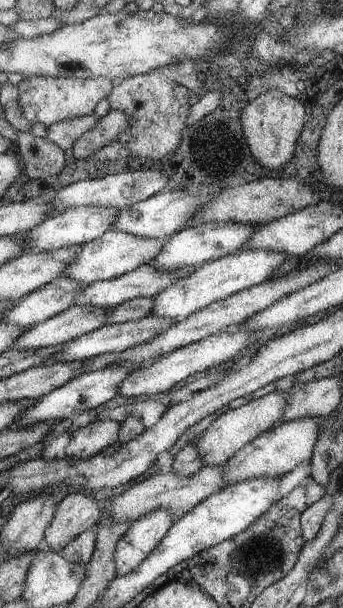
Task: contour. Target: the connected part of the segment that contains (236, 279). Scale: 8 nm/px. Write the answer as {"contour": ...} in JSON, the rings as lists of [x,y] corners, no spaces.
{"contour":[[[242,249],[233,255],[227,255],[213,262],[197,267],[189,276],[179,279],[175,284],[153,297],[153,310],[151,315],[161,318],[182,318],[204,309],[214,302],[233,296],[235,293],[247,290],[269,280],[275,271],[291,258],[284,252],[266,250]]]}

